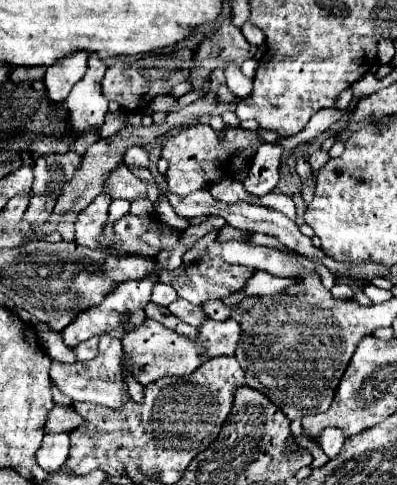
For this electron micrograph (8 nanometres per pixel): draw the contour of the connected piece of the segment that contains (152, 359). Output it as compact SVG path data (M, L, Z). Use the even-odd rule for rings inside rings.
M208 318L204 326L200 326L200 334L196 340L190 340L186 336L178 336L176 332L164 328L156 320L146 320L142 326L130 330L122 344L128 360L132 362L132 376L142 386L162 378L162 376L188 376L192 374L200 364L214 356L234 356L236 342L240 340L240 324L234 320L216 322Z

